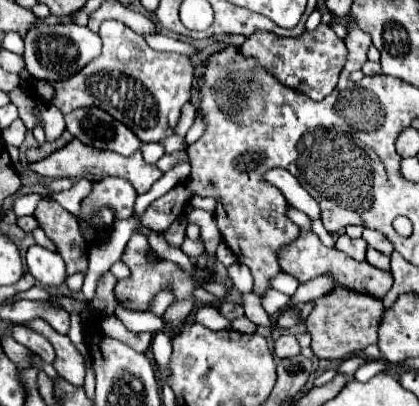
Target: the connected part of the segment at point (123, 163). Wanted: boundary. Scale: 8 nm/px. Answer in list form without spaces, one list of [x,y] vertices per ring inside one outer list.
[[[72,139],[66,147],[62,147],[60,151],[52,153],[46,159],[42,159],[40,163],[32,163],[30,169],[40,173],[40,175],[44,175],[44,177],[52,177],[52,179],[58,179],[58,177],[68,177],[68,179],[86,177],[90,181],[102,181],[106,177],[122,177],[122,179],[132,183],[136,193],[150,191],[152,183],[162,177],[162,173],[158,171],[156,165],[146,165],[142,161],[142,153],[140,151],[136,151],[130,157],[122,157],[122,155],[116,155],[116,153],[110,153],[110,151],[100,151],[100,149],[88,147],[88,145],[82,145],[78,139]]]

